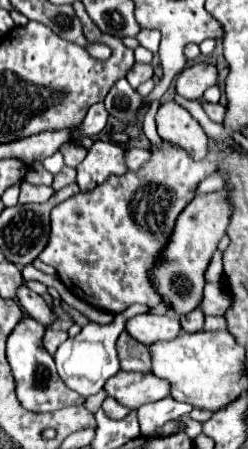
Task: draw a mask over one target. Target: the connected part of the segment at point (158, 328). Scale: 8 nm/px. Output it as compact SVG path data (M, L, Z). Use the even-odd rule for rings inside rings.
M138 314L128 320L126 330L138 342L152 346L160 340L174 340L182 330L182 326L178 322L180 322L178 318L170 318L170 316Z

